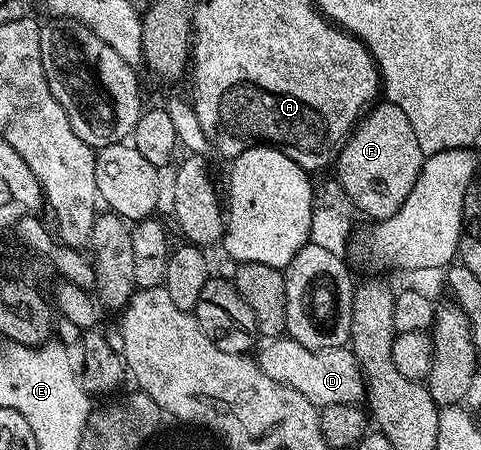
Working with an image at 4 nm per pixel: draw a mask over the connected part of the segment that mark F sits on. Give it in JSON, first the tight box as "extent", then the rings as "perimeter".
{"extent":[337,100,424,220],"perimeter":[[[383,100],[372,105],[347,135],[337,155],[337,179],[360,215],[368,214],[371,220],[385,219],[404,204],[417,182],[424,159],[405,112]]]}

